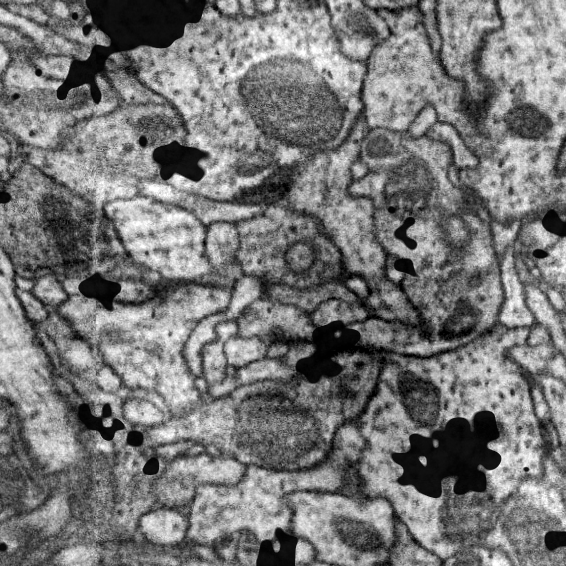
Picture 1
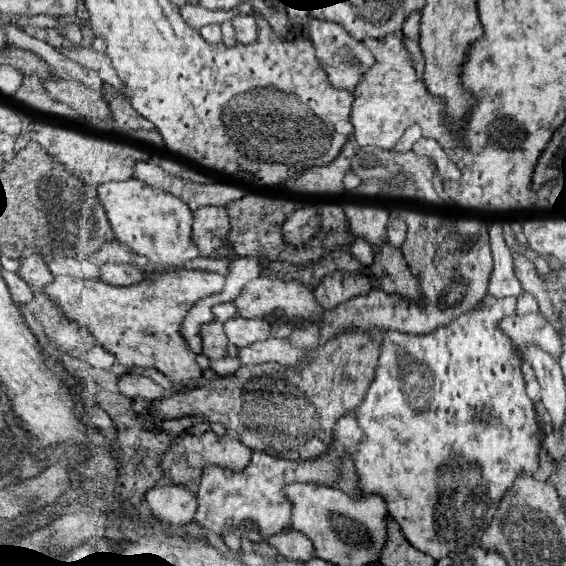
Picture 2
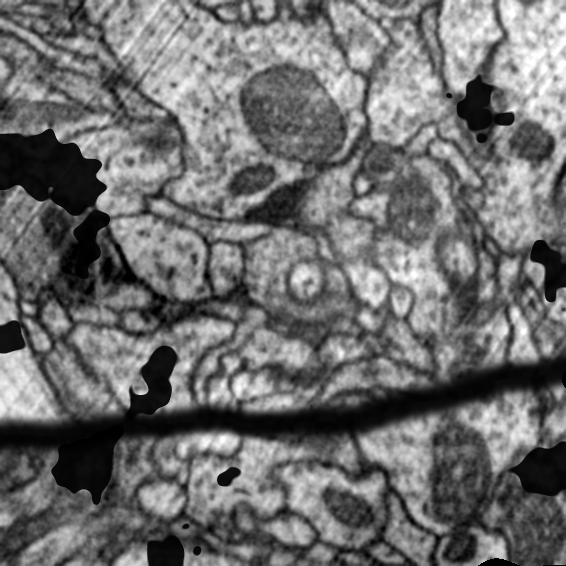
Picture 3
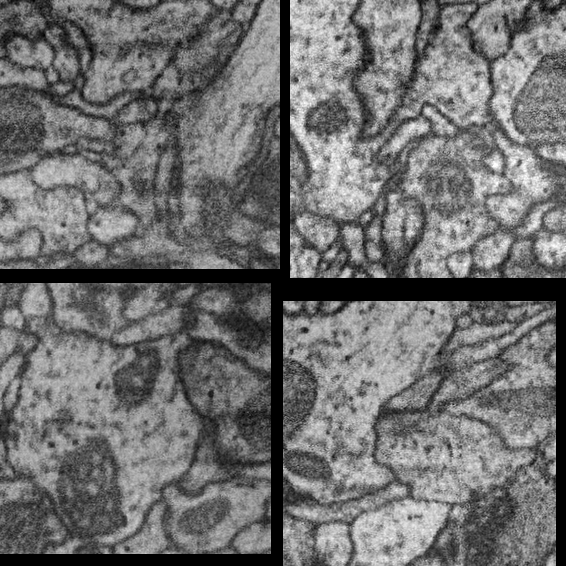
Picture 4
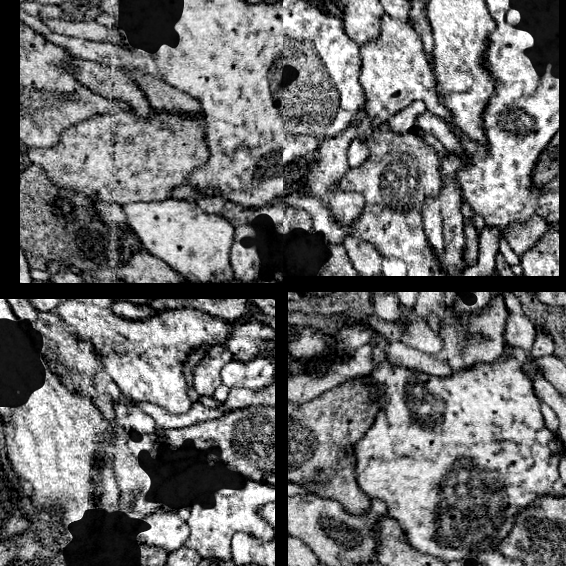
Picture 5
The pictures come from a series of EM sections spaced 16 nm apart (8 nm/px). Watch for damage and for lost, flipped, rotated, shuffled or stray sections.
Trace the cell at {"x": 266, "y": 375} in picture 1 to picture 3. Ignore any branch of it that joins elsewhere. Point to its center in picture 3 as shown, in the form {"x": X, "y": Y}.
{"x": 412, "y": 201}

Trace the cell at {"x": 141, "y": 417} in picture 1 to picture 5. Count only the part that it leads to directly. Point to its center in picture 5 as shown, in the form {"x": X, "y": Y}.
{"x": 129, "y": 415}

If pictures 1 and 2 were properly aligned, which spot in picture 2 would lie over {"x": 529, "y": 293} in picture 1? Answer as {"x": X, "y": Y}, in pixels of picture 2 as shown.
{"x": 516, "y": 261}

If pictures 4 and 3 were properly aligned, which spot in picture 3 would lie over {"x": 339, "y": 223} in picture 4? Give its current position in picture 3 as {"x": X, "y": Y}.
{"x": 521, "y": 257}

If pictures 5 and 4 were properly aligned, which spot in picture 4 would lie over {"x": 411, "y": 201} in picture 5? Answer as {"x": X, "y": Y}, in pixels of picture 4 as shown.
{"x": 437, "y": 202}

